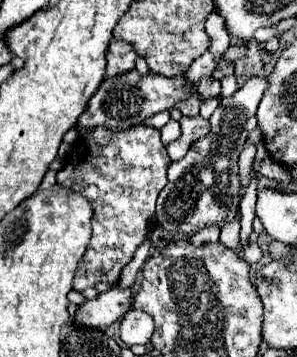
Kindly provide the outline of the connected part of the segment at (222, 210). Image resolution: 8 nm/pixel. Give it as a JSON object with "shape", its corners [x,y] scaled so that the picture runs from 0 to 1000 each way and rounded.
{"shape":[[[882,210],[848,216],[828,227],[828,238],[815,249],[801,249],[788,266],[741,277],[734,305],[721,311],[721,322],[707,328],[707,373],[694,384],[673,384],[646,401],[640,423],[626,429],[626,440],[613,440],[606,451],[586,451],[566,473],[566,518],[539,535],[532,546],[532,580],[525,580],[525,619],[532,630],[545,630],[559,647],[593,647],[593,653],[626,653],[626,658],[653,658],[660,647],[727,630],[747,636],[754,619],[774,619],[801,602],[808,591],[808,501],[801,501],[801,440],[815,429],[822,395],[835,384],[835,373],[862,356],[862,305],[869,289],[882,277],[882,261],[896,249],[896,221]]]}

